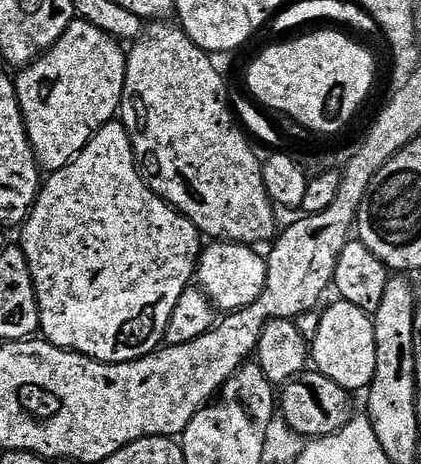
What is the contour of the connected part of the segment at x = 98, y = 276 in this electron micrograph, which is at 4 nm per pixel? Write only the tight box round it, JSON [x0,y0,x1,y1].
[21,120,201,362]

